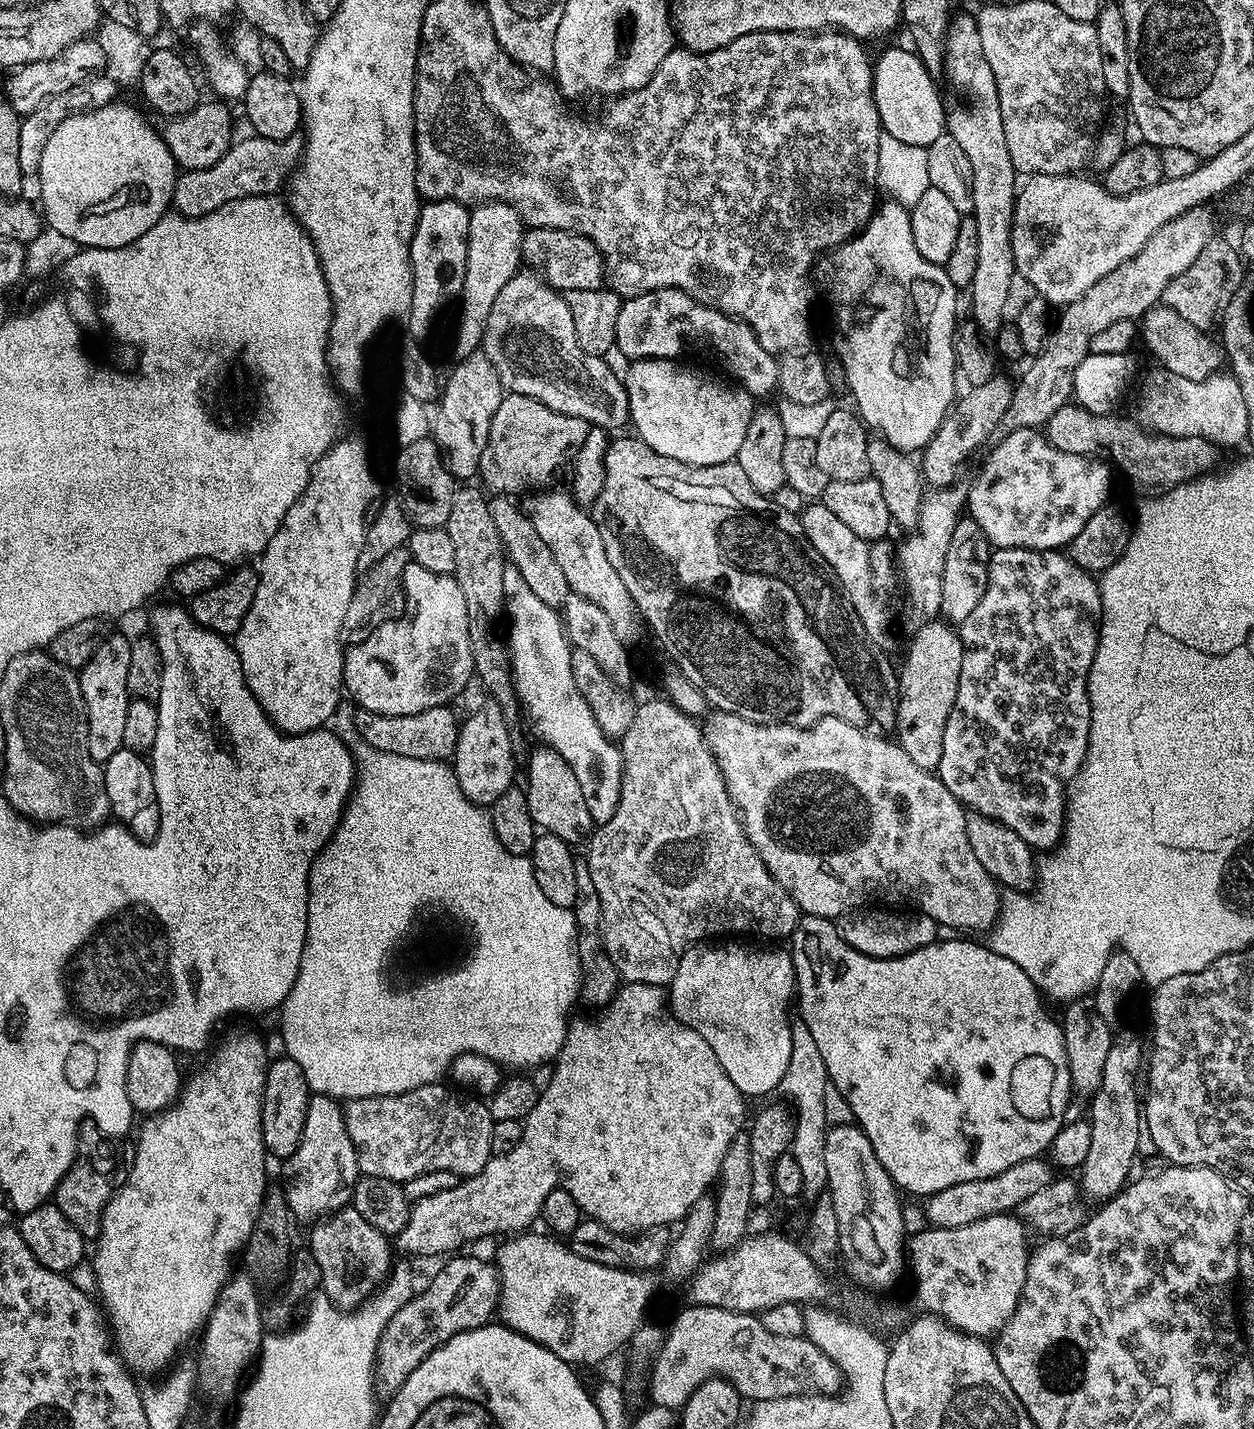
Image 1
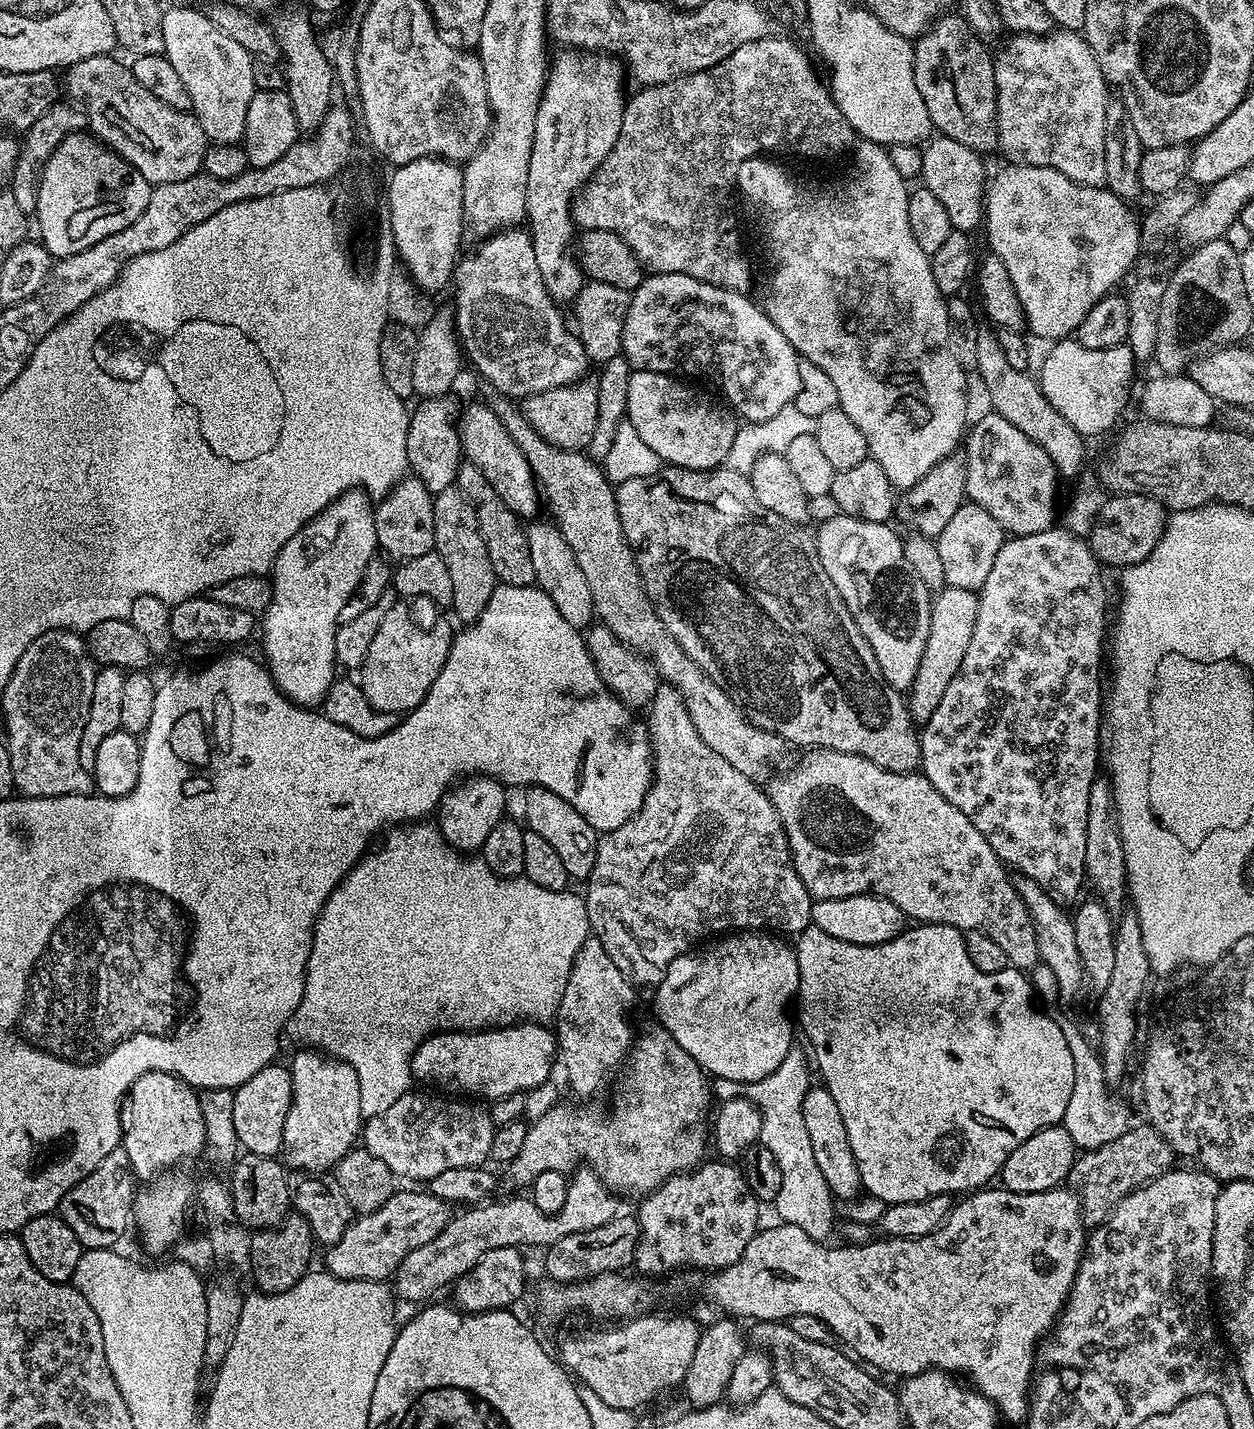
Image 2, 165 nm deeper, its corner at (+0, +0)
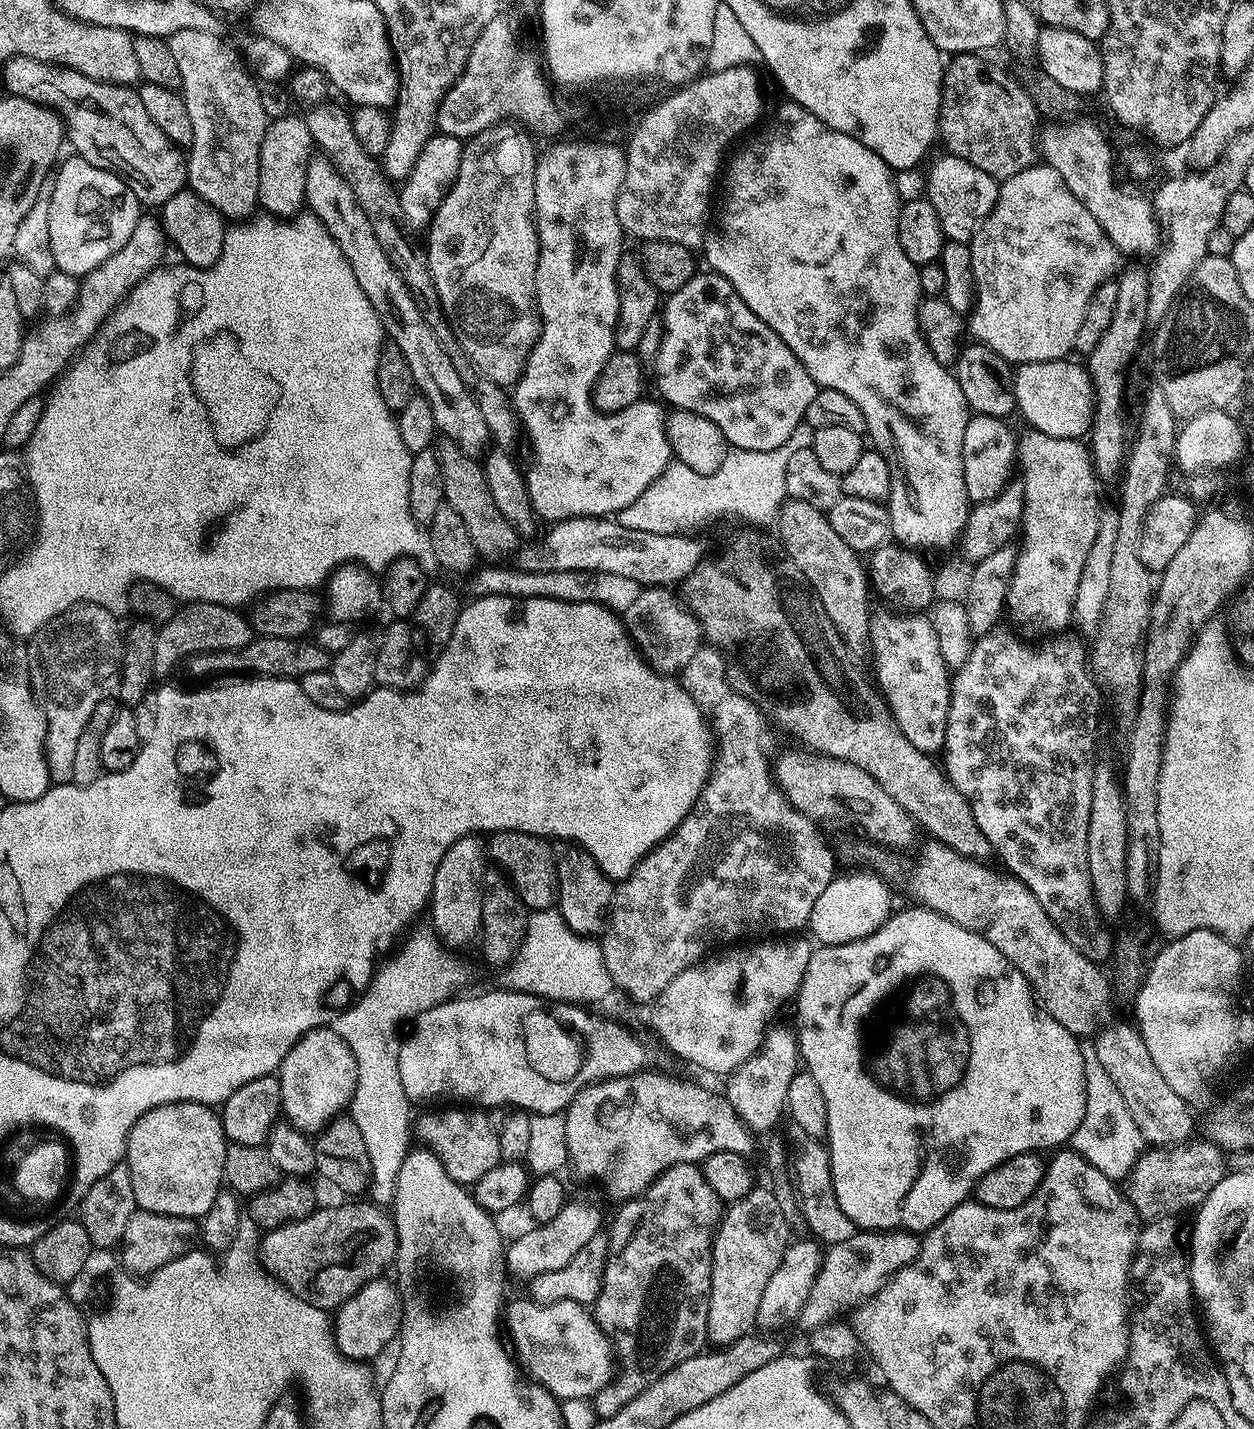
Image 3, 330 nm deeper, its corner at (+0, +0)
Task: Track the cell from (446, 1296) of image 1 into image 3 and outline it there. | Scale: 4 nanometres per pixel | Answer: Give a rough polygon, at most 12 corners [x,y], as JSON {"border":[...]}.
{"border":[[565,1203],[507,1245],[507,1275],[560,1270],[601,1231],[590,1204]]}

